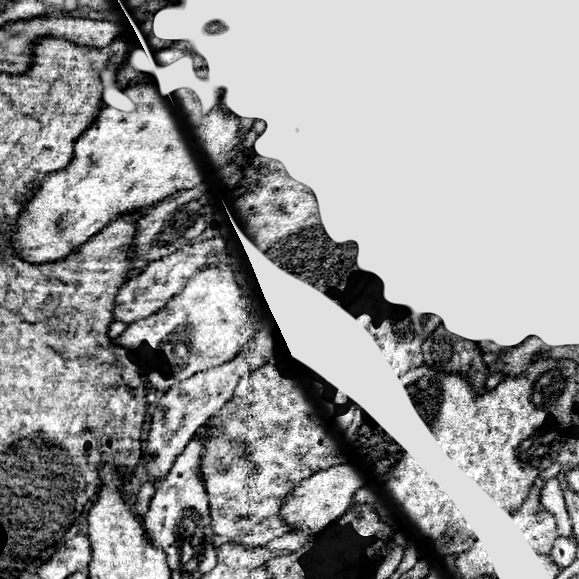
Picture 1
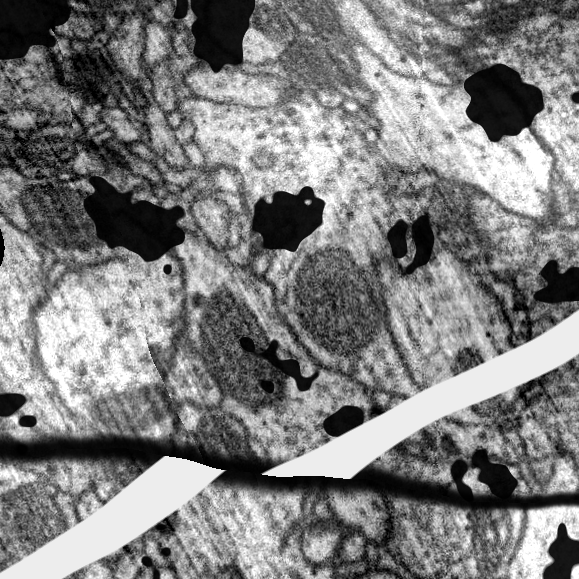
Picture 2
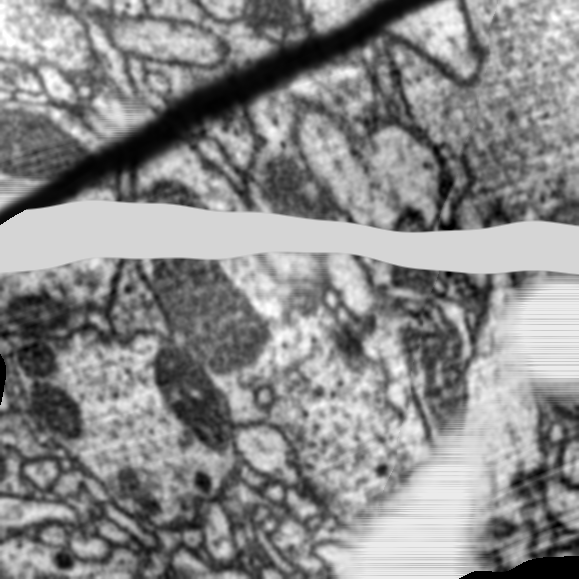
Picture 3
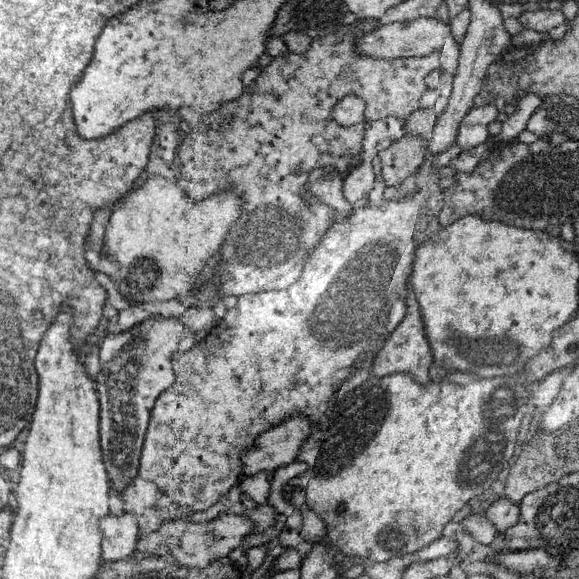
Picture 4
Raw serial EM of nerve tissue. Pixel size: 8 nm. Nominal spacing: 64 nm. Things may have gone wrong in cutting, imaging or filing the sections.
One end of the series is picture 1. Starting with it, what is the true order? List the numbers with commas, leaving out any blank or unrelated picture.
1, 2, 4, 3

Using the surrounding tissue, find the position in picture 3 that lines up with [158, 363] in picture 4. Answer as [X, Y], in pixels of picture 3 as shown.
[401, 374]

